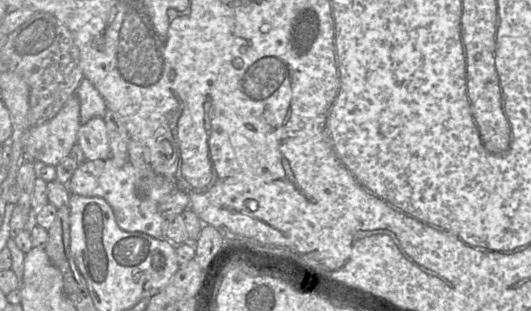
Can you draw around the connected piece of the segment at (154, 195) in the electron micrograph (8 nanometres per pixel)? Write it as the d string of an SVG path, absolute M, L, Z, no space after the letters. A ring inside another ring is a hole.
M112 157L88 160L77 167L64 185L72 196L103 198L111 206L117 225L122 230L168 240L163 235L163 217L159 206L174 191L174 183L152 169L138 169L130 164L117 165Z

